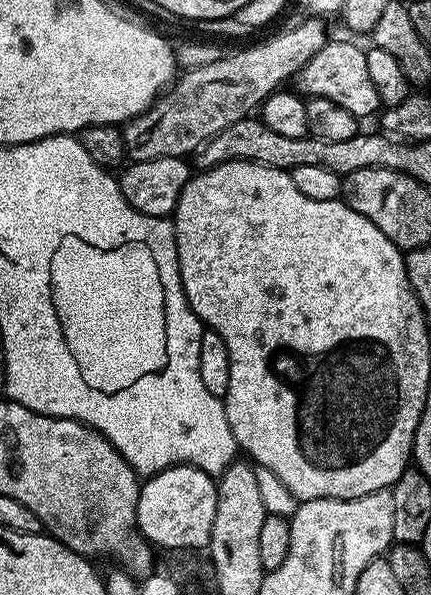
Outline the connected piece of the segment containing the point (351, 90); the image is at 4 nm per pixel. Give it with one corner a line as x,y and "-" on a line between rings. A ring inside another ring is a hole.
337,39
334,43
333,40
326,41
323,49
319,49
319,53
307,61
305,68
296,76
295,83
302,87
300,90
306,96
315,99
327,97
335,101
335,105
343,105
343,109
351,112
358,121
365,121
368,115
376,116
383,107
379,93
375,93
371,76
367,74
365,51
345,39

